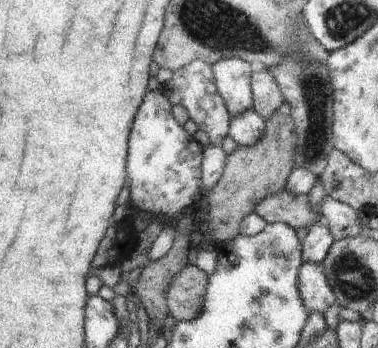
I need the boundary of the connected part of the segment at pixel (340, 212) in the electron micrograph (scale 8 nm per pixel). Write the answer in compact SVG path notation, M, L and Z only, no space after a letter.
M328 195L322 199L320 206L323 222L336 240L362 235L362 219L357 210Z

